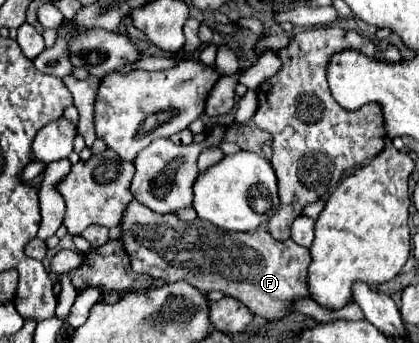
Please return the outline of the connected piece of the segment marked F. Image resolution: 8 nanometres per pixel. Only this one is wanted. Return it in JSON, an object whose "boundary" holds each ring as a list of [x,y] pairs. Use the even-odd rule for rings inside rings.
{"boundary":[[[137,200],[129,204],[123,216],[121,238],[129,252],[131,268],[135,272],[143,272],[153,278],[163,278],[165,282],[187,280],[189,284],[195,284],[195,288],[207,292],[223,290],[227,296],[241,300],[243,304],[247,304],[247,308],[251,308],[251,312],[263,316],[265,320],[279,320],[285,316],[285,312],[291,310],[293,300],[309,298],[305,288],[305,278],[307,278],[307,268],[311,264],[311,256],[307,248],[294,243],[291,238],[277,241],[269,232],[260,229],[253,232],[225,232],[199,218],[191,222],[183,222],[173,214],[157,214],[147,206],[139,204]]]}

